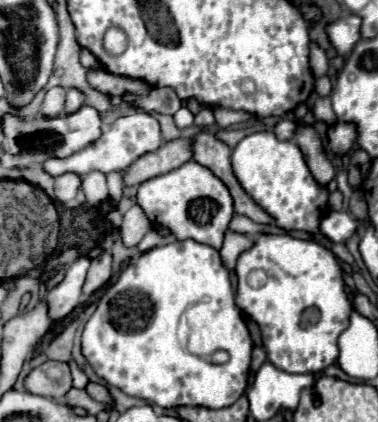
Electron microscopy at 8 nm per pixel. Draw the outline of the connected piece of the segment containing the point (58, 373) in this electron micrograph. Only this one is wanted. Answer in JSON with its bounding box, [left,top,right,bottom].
[24,360,72,398]

